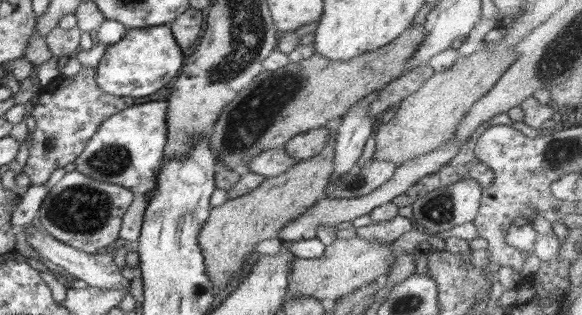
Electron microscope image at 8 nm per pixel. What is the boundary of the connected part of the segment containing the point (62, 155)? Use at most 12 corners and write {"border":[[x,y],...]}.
{"border":[[61,75],[32,110],[32,186],[74,162],[104,120],[136,102]]}

